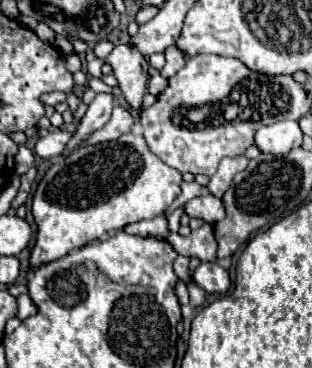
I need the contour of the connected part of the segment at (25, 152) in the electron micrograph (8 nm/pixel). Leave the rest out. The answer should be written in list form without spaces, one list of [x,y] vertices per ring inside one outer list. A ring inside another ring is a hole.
[[[20,145],[16,153],[16,173],[24,175],[24,171],[28,171],[32,163],[34,163],[34,153],[26,145]]]

